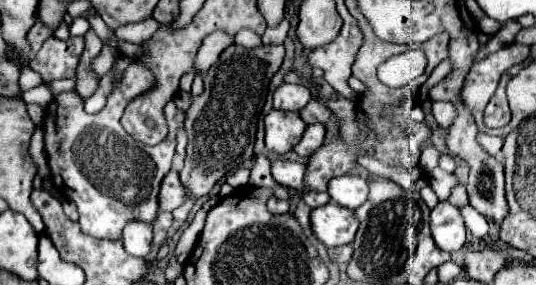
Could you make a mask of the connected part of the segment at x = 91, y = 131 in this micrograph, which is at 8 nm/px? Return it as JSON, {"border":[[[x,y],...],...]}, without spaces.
{"border":[[[132,60],[120,86],[108,96],[108,104],[98,114],[86,114],[76,92],[56,96],[46,110],[44,148],[48,154],[52,182],[78,206],[78,222],[88,236],[120,240],[128,222],[138,220],[154,224],[158,218],[158,192],[176,154],[176,134],[184,124],[184,112],[178,110],[174,102],[168,102],[164,108],[168,136],[158,146],[138,144],[120,124],[124,106],[136,98],[136,94],[144,94],[150,84],[152,74],[148,74],[148,70],[140,70],[136,60]]]}

